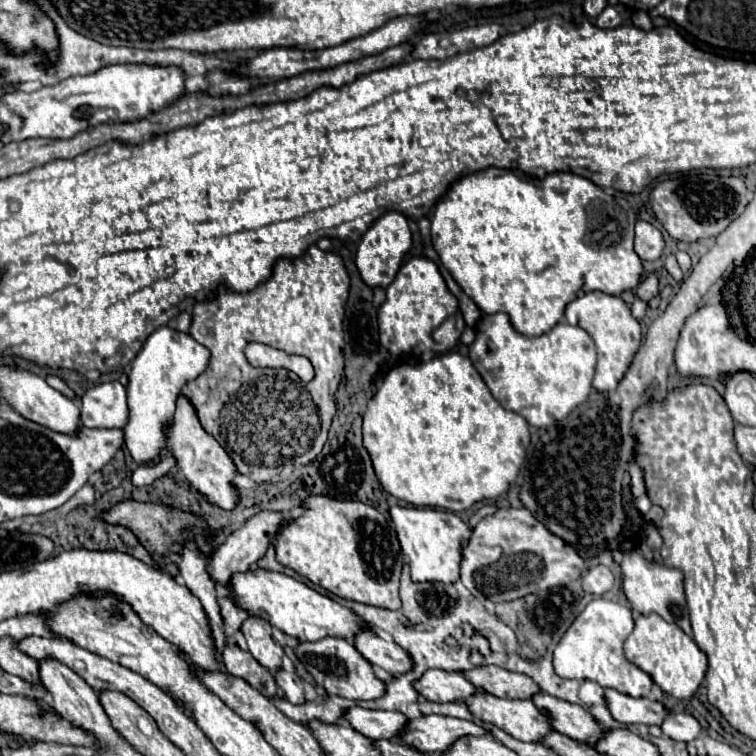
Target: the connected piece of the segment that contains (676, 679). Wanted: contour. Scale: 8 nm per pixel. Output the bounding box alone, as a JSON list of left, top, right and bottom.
[625,615,709,699]

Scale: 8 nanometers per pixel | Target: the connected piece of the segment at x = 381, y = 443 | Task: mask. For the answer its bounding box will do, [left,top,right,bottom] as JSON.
[363,351,530,511]

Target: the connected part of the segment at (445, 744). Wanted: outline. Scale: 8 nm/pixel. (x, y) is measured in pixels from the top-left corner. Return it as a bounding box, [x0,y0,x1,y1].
[401,715,489,753]

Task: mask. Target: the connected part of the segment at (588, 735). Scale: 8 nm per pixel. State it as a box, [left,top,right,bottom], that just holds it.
[533,693,603,745]

